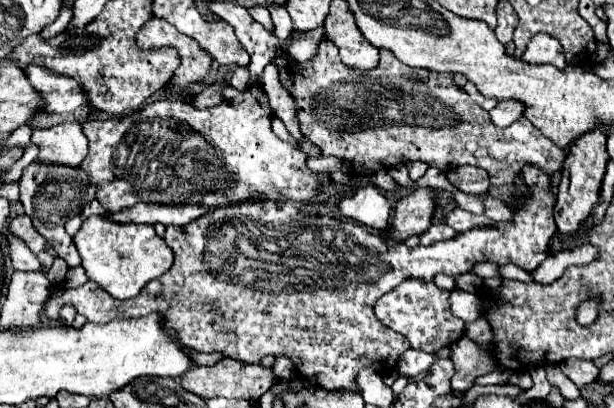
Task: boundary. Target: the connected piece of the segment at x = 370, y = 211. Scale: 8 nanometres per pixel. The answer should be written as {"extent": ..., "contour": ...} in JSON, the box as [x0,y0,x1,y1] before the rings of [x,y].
{"extent":[341,184,391,230],"contour":[[[367,184],[355,190],[351,198],[345,198],[341,202],[341,212],[347,218],[353,218],[355,222],[373,228],[373,230],[385,230],[389,226],[389,212],[391,204],[375,184]]]}

